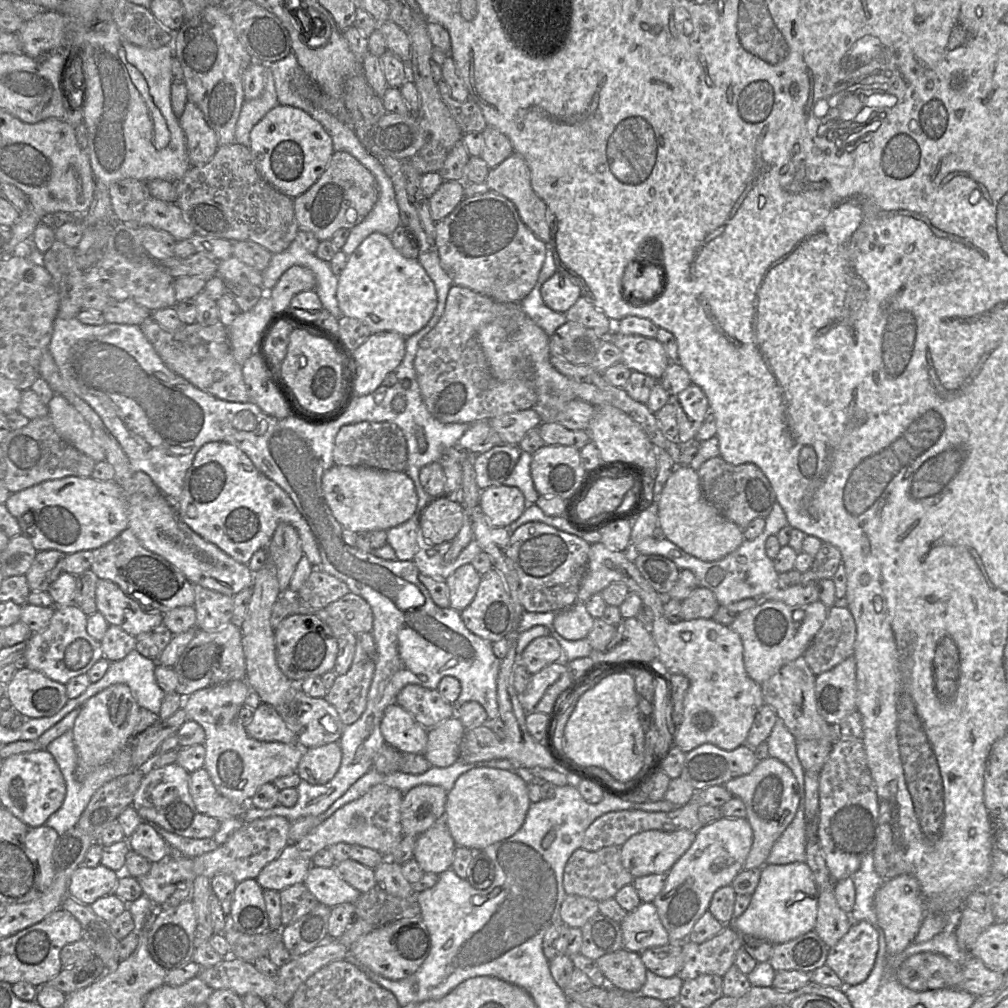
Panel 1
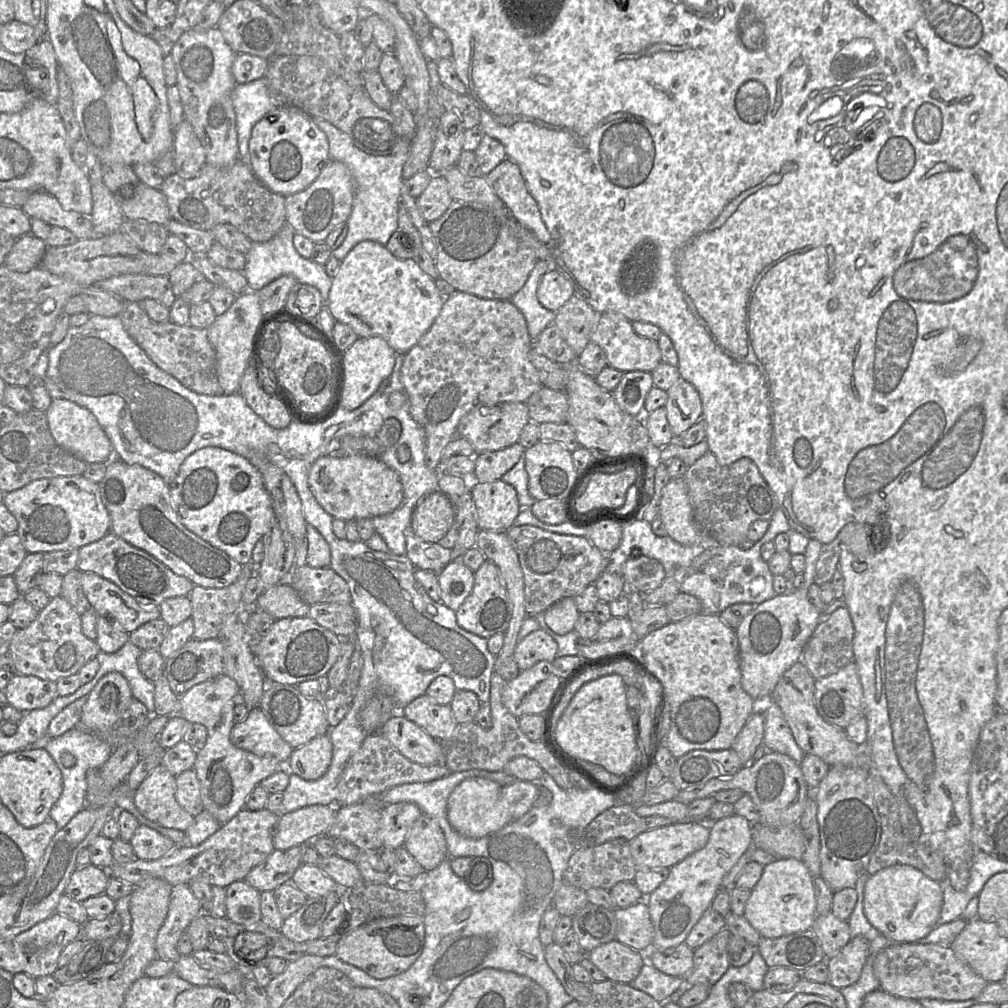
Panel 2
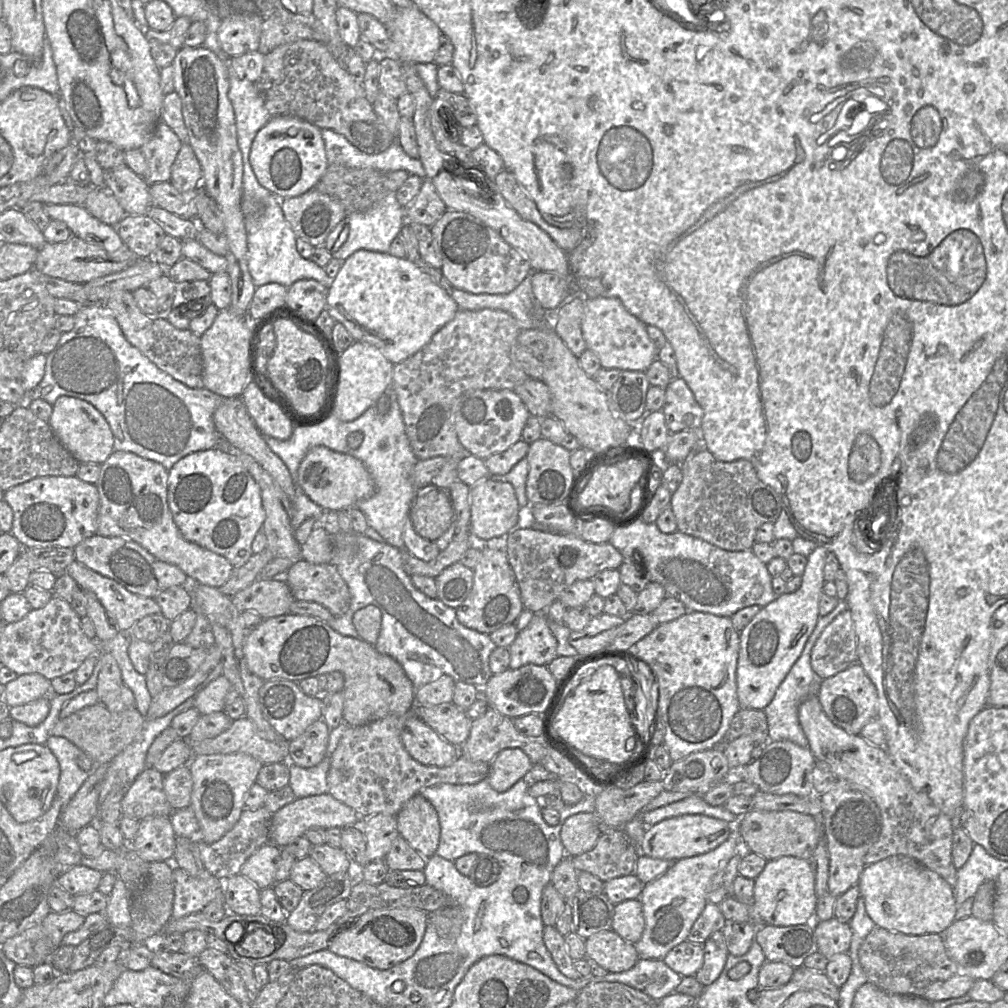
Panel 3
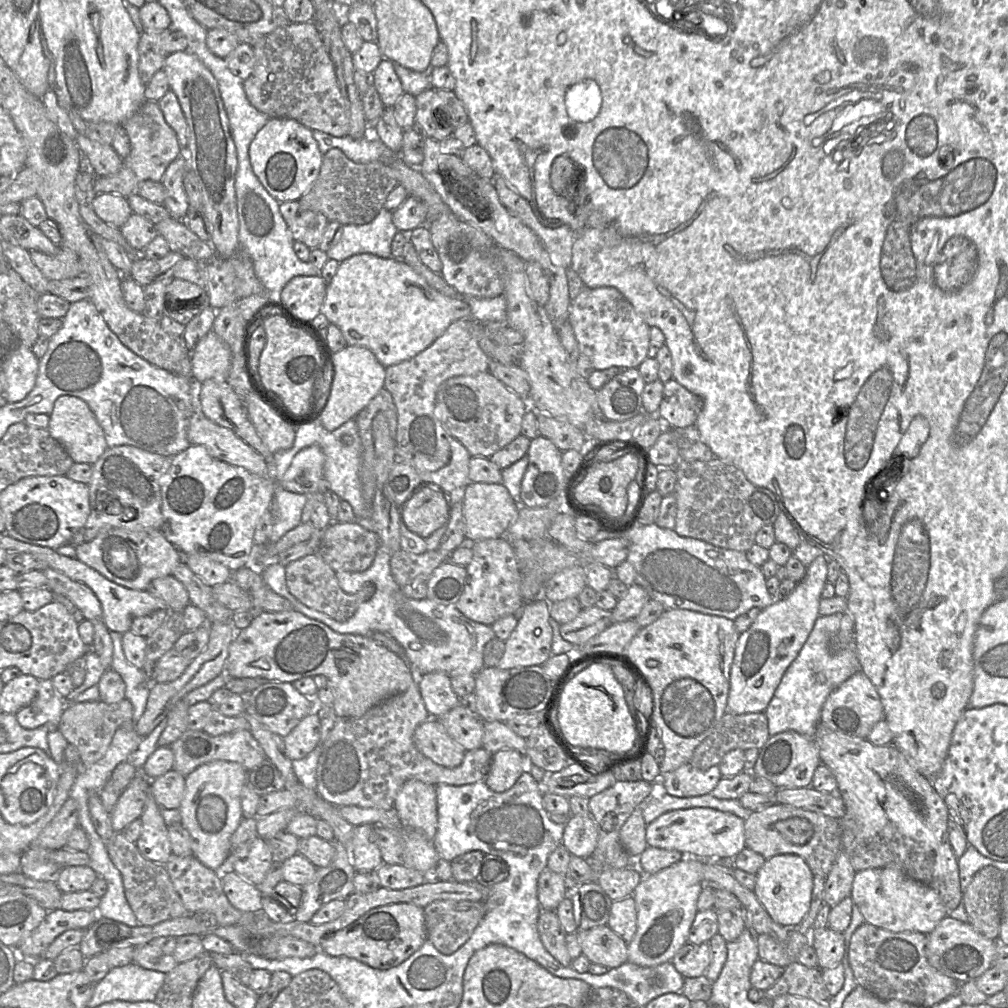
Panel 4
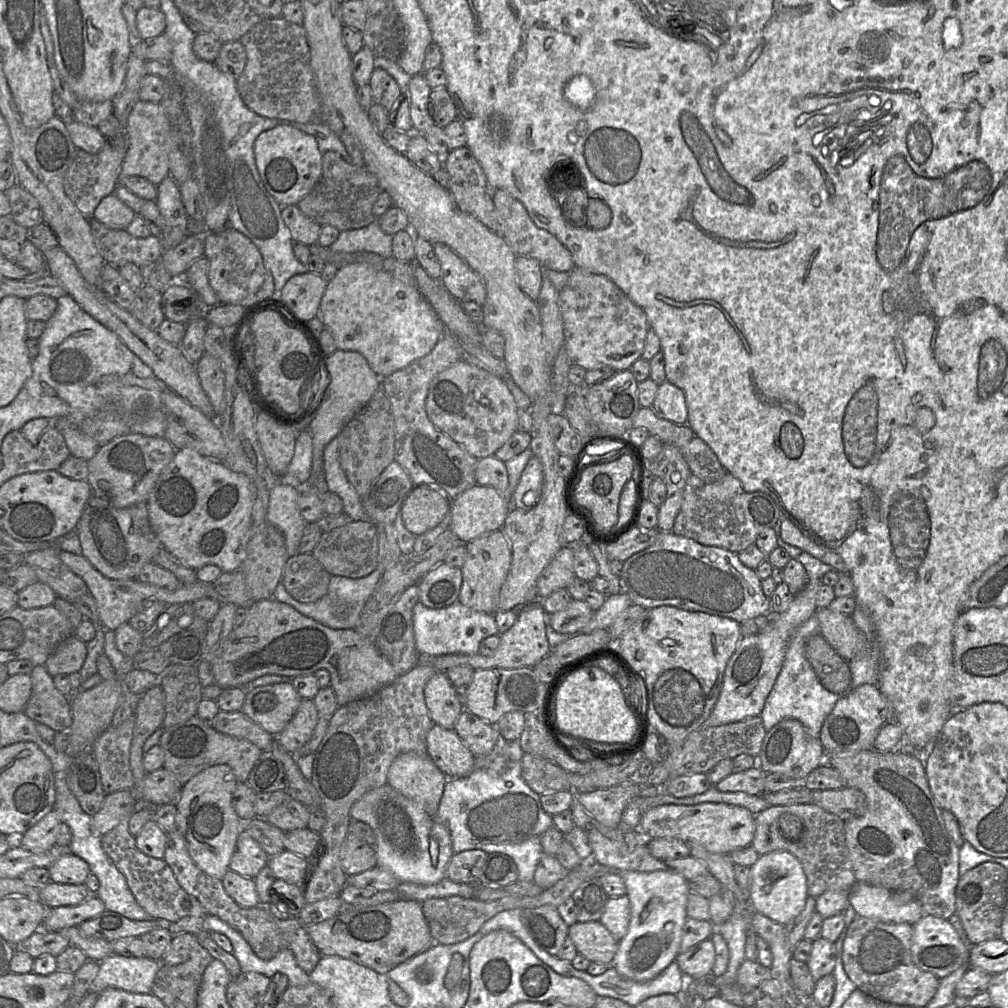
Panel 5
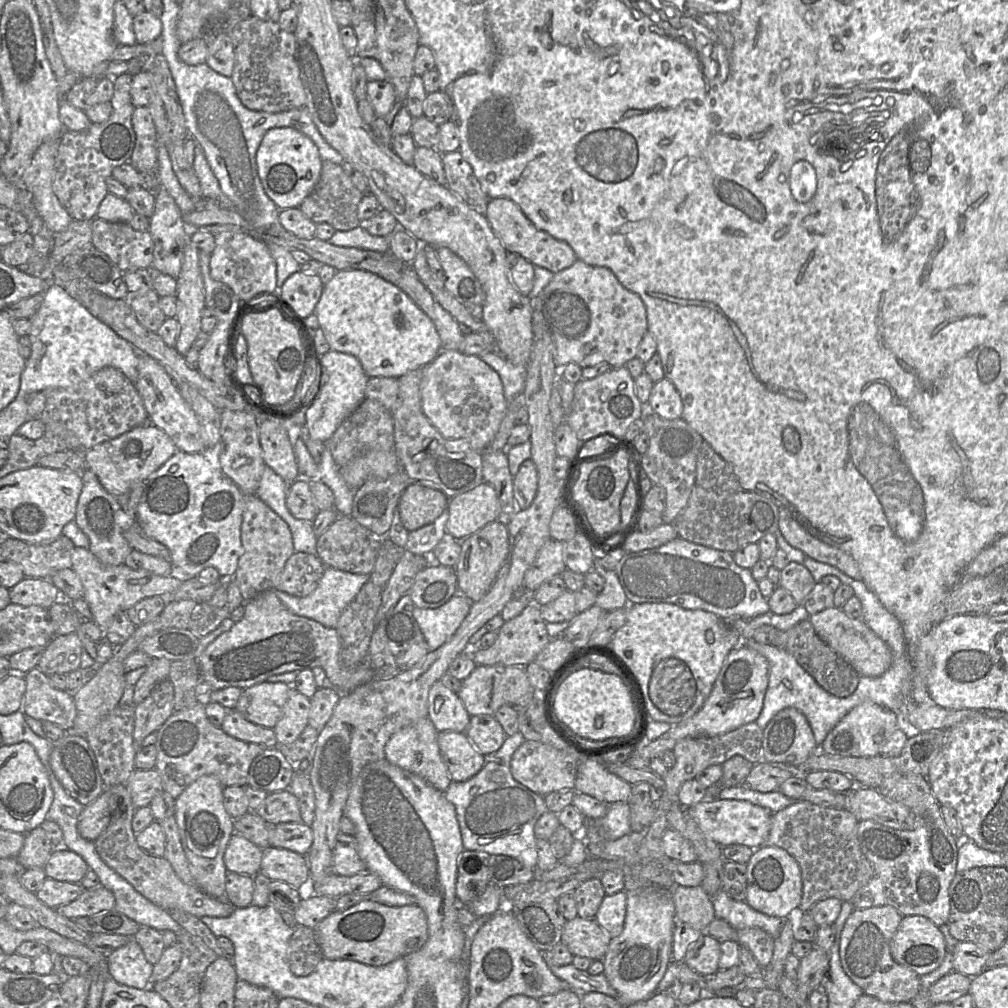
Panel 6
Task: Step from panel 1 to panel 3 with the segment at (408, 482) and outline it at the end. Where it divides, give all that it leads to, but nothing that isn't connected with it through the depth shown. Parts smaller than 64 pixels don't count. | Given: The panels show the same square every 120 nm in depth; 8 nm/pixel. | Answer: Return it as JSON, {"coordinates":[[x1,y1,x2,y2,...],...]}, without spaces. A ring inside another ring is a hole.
{"coordinates":[[316,446,306,454,298,468,298,484,303,492,322,509,336,512,355,506,359,500,368,498,375,492,373,479,359,459,324,446]]}

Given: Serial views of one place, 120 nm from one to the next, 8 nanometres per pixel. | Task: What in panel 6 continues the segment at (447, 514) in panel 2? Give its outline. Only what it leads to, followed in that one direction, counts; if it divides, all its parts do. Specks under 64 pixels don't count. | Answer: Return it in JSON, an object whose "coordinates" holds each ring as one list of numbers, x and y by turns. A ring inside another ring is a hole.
{"coordinates":[[410,482,398,502,403,526,410,532,432,523,447,511,449,500,440,490]]}

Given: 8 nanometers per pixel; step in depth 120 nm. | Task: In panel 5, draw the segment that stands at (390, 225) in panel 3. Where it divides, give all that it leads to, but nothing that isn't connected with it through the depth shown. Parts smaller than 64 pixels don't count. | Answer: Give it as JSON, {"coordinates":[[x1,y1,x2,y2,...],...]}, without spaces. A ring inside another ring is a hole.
{"coordinates":[[376,218,365,227,340,231,338,238,329,247,336,252,371,252,391,257,392,237,383,232]]}

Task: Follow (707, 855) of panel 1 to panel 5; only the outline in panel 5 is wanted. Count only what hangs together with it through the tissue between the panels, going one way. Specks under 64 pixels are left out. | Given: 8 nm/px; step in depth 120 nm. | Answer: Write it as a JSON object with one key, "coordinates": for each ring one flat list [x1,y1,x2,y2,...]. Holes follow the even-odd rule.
{"coordinates":[[592,856,583,861,594,863,588,868,588,878,600,878,606,873,619,874,626,885,626,895,630,900,629,929,619,941,618,950,609,966,613,966,621,976,637,982,654,979,680,953,683,927,688,918,688,880,680,874,665,870,638,872,612,869,596,862]]}

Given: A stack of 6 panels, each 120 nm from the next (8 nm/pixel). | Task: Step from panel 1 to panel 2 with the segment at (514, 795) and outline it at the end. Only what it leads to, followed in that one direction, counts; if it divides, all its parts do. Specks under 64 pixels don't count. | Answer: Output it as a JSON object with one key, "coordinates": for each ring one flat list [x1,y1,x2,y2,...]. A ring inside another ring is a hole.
{"coordinates":[[482,777,467,778,454,788,448,798,447,819,459,834,481,838,525,815,532,808,538,793,539,786,532,781,516,780,509,785,500,785]]}

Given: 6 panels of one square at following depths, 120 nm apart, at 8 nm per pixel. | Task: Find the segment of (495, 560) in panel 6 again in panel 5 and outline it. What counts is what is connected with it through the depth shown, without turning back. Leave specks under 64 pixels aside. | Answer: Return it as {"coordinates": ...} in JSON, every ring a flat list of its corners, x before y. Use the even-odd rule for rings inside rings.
{"coordinates":[[502,529,486,532,466,544,467,556,462,570,462,587,459,601,474,610,486,613,497,611,500,590,508,575,512,551,509,540]]}

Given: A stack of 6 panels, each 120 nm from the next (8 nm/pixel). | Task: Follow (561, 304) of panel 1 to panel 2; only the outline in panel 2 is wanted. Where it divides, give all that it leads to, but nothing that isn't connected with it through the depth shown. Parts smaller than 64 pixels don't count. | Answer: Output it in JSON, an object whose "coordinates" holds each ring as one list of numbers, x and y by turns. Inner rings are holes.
{"coordinates":[[553,266,541,278,537,289,541,305,553,312,562,308,574,295,576,290,572,282]]}

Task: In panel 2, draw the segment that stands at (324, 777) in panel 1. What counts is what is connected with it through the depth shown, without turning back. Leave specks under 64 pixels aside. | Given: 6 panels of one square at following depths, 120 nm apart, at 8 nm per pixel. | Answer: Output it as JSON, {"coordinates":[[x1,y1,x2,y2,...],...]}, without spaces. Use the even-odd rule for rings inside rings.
{"coordinates":[[329,733,319,735,292,751,287,770,305,780,316,780,328,771,332,756,333,744]]}

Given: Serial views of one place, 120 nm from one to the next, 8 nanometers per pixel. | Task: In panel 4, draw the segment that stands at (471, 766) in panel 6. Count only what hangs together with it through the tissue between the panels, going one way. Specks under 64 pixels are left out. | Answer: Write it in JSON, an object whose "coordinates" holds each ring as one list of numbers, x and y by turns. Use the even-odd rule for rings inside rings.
{"coordinates":[[435,718,421,723,414,731,413,740,424,756,441,766,454,768,464,759,465,750,447,734]]}

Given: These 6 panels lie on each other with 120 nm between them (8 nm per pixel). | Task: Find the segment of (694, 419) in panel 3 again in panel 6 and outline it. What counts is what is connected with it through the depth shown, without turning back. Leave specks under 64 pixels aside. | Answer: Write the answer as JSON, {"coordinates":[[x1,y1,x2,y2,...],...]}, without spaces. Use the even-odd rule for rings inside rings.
{"coordinates":[[667,378,654,383,647,404,648,410,664,419,682,418,683,403,674,384]]}

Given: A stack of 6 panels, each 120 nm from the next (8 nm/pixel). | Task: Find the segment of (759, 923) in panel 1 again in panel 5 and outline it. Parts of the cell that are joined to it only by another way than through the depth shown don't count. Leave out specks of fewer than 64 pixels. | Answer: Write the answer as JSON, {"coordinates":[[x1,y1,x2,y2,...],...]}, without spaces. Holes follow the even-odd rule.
{"coordinates":[[788,851,760,855,751,869,750,903,757,911,783,926,791,923,804,909,807,879,800,861]]}

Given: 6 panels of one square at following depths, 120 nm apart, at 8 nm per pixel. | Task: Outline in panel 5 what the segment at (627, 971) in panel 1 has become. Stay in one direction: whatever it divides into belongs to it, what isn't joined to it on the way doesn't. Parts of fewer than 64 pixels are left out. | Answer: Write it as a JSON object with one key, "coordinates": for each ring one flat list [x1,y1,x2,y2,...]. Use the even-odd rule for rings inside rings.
{"coordinates":[[598,920,579,922,569,927,568,937,578,954,590,962,610,965,618,950,619,941]]}

